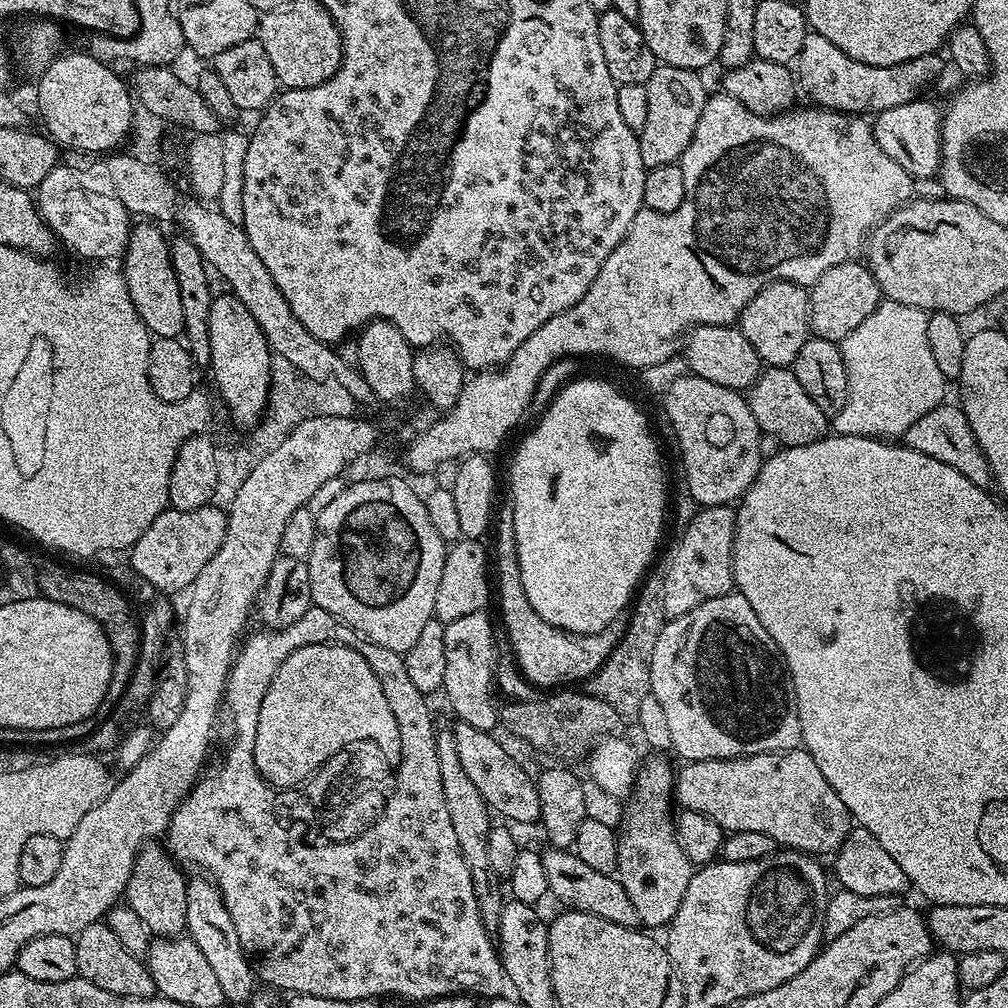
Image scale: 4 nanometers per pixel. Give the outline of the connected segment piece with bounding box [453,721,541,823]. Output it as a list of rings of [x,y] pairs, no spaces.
[[[457,721],[453,727],[457,743],[458,758],[465,767],[470,782],[474,783],[483,800],[491,811],[496,811],[513,822],[538,822],[541,814],[541,802],[535,779],[525,768],[500,744],[492,732],[477,730],[469,723]]]

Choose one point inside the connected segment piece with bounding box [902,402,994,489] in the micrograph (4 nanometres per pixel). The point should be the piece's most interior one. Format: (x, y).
(945, 433)

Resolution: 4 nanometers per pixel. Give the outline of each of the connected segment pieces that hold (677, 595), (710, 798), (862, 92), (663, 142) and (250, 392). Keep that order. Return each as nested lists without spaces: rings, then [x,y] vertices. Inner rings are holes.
[[[701,507],[700,513],[684,528],[684,533],[676,540],[676,545],[668,552],[668,561],[664,564],[664,614],[668,620],[678,618],[710,598],[722,598],[733,591],[732,583],[732,547],[736,533],[735,507]]]
[[[803,747],[795,748],[789,752],[763,752],[753,756],[740,756],[736,760],[694,760],[685,763],[683,767],[684,769],[679,769],[674,789],[675,799],[678,804],[681,804],[679,807],[690,812],[706,814],[714,822],[718,822],[718,826],[724,829],[725,833],[758,830],[758,834],[766,834],[770,838],[774,838],[777,845],[783,846],[785,849],[815,854],[820,858],[824,858],[827,852],[829,854],[839,852],[850,839],[850,833],[854,827],[852,816],[846,810],[842,798],[838,798],[834,786],[830,786],[830,782],[826,782],[826,777],[822,775],[822,770],[818,770],[818,762],[814,762],[814,758]]]
[[[810,30],[796,59],[796,77],[801,91],[805,91],[817,107],[849,114],[875,114],[919,99],[925,93],[923,91],[943,74],[943,59],[941,53],[931,52],[894,66],[869,66],[850,58],[834,42]]]
[[[660,64],[650,74],[646,84],[647,113],[646,126],[639,132],[642,162],[645,169],[659,164],[674,164],[679,161],[686,146],[694,138],[694,126],[702,118],[702,106],[706,106],[710,92],[704,89],[704,80],[699,71]]]
[[[233,294],[217,295],[210,306],[210,371],[216,379],[223,407],[234,410],[238,422],[250,424],[258,412],[270,408],[274,355],[258,322]]]

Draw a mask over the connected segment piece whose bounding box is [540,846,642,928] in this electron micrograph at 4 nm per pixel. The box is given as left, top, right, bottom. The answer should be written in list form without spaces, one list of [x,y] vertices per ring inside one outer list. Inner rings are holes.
[[[548,846],[545,849],[540,852],[540,861],[542,868],[546,870],[548,891],[553,897],[556,895],[564,903],[565,909],[589,912],[598,918],[606,918],[618,926],[641,927],[642,921],[638,910],[634,908],[630,894],[626,894],[626,890],[615,875],[600,872],[594,866],[586,866],[586,862],[582,862],[582,858],[576,855],[575,851],[567,848]]]

